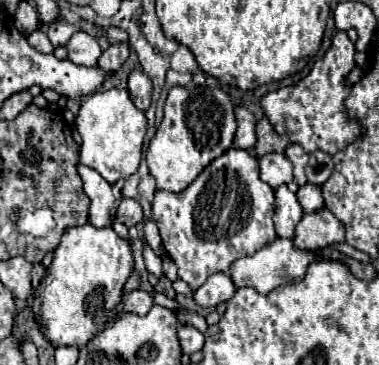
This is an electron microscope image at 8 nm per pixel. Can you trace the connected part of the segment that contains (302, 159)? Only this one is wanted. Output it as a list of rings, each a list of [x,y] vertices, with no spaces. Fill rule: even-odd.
[[[292,143],[288,149],[286,149],[286,157],[292,161],[294,165],[294,181],[298,185],[304,185],[306,183],[306,175],[304,175],[304,167],[308,163],[308,153],[298,145],[298,143]]]

